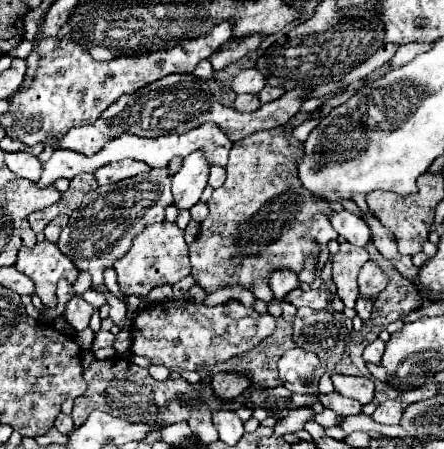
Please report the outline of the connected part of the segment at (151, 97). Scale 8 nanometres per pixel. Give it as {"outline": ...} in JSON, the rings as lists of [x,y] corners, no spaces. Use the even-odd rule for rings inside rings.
{"outline":[[[175,73],[175,75],[167,75],[159,81],[153,81],[151,85],[139,89],[139,93],[121,97],[115,105],[111,105],[99,117],[99,121],[95,121],[95,125],[75,127],[65,137],[49,139],[45,143],[57,143],[63,149],[71,149],[71,151],[77,151],[77,153],[83,153],[83,155],[93,155],[111,137],[117,137],[119,133],[159,137],[159,135],[167,135],[167,133],[191,131],[191,129],[203,125],[205,121],[217,123],[227,133],[227,137],[231,137],[231,141],[239,141],[239,139],[255,133],[255,131],[285,125],[301,109],[301,103],[307,99],[307,93],[311,89],[313,87],[299,87],[299,89],[287,91],[281,99],[277,99],[273,103],[265,103],[261,109],[257,109],[253,113],[241,113],[241,111],[235,111],[235,109],[229,109],[229,107],[221,105],[209,93],[209,85],[203,79],[199,79],[195,75],[177,75]]]}

